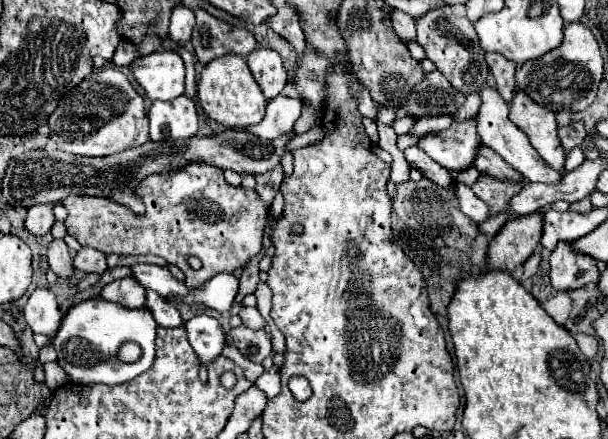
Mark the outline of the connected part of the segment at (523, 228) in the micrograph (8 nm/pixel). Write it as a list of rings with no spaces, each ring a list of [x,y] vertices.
[[[543,212],[511,218],[499,234],[489,242],[487,268],[513,272],[523,264],[543,236]]]

